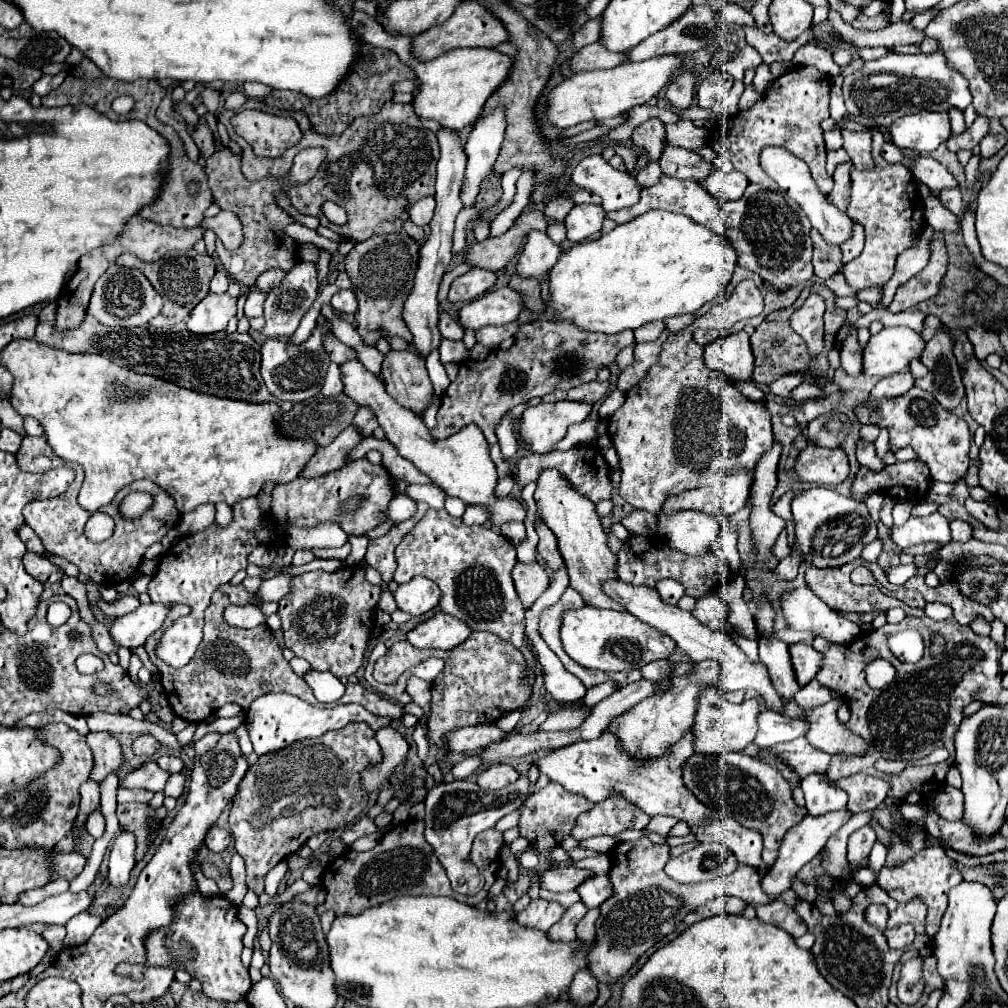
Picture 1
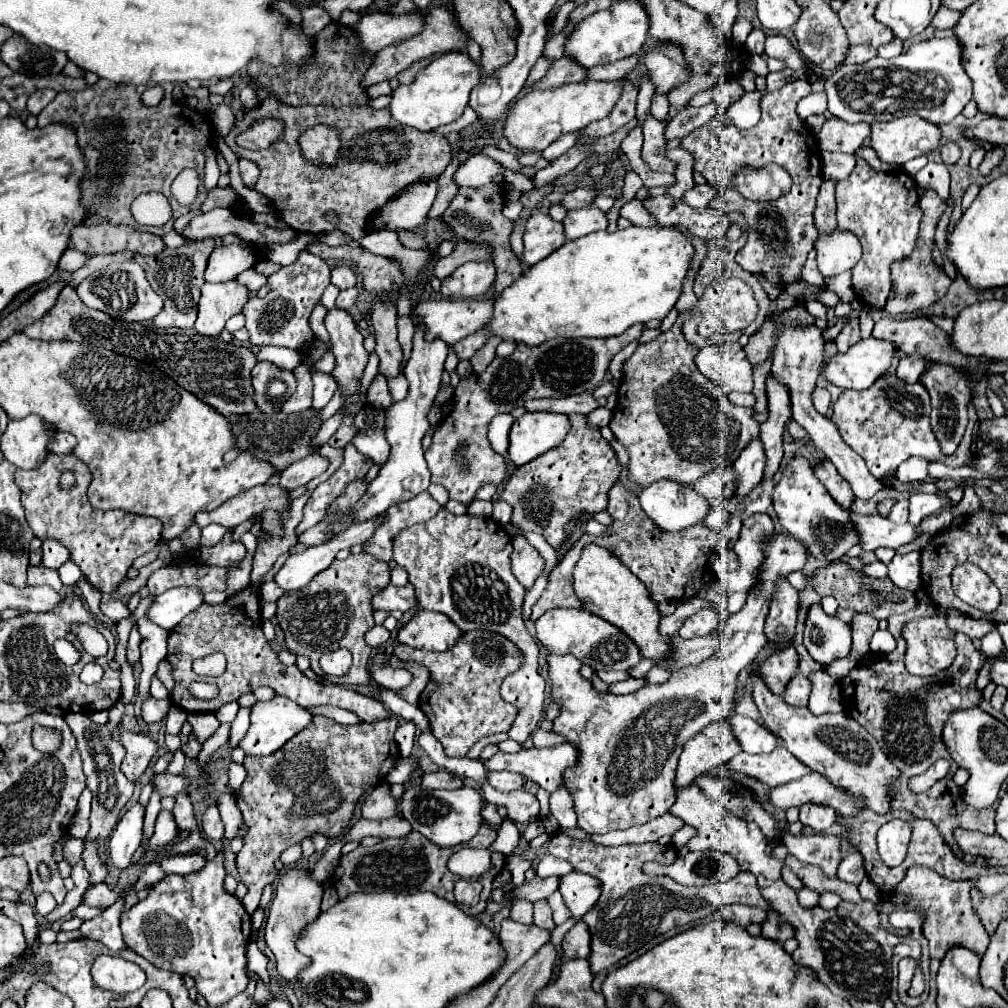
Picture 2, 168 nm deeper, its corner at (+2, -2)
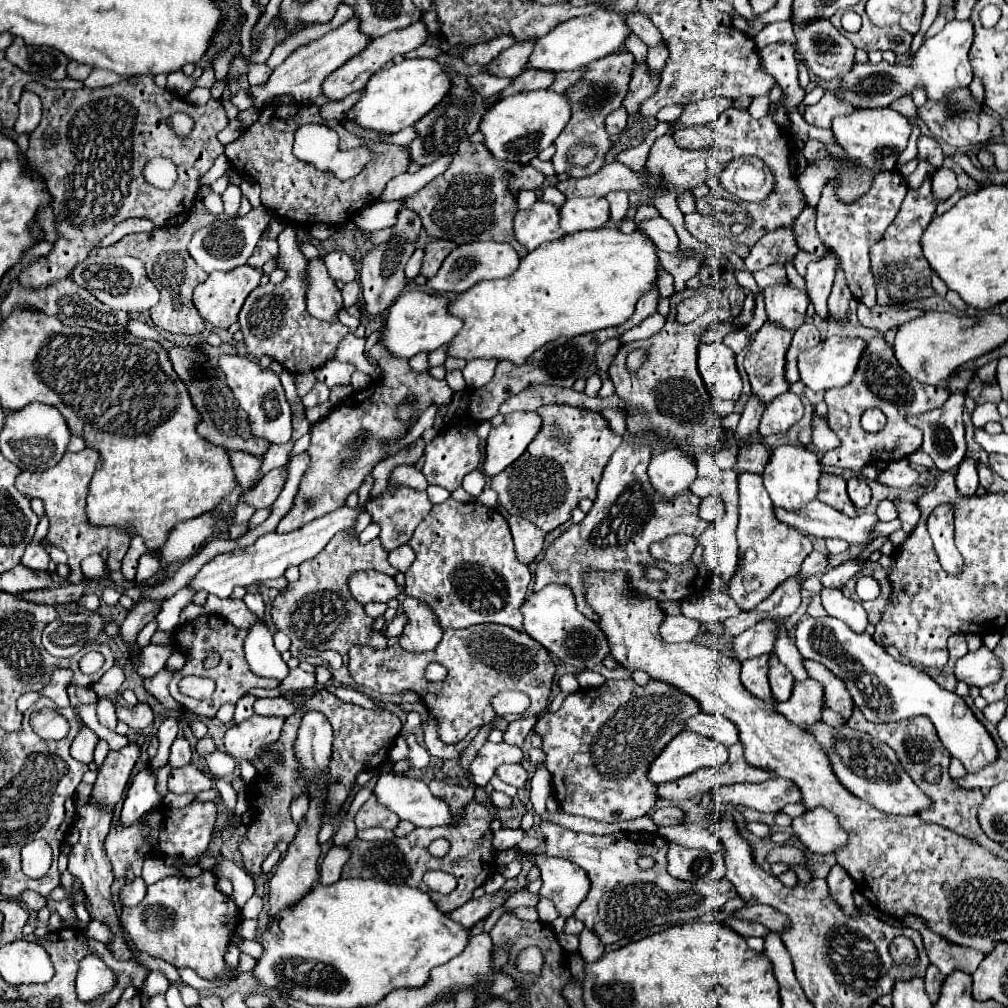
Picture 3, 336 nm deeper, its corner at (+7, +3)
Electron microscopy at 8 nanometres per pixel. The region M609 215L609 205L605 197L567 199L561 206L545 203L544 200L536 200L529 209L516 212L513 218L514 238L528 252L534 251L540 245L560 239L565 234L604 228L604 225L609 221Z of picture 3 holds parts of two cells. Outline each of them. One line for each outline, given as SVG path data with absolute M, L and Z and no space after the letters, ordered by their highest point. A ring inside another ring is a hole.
M605 197L567 199L559 206L559 211L559 224L564 234L604 228L610 215Z
M536 200L529 209L516 212L513 218L514 238L528 252L534 251L540 245L565 235L559 219L559 206L545 203L544 200Z

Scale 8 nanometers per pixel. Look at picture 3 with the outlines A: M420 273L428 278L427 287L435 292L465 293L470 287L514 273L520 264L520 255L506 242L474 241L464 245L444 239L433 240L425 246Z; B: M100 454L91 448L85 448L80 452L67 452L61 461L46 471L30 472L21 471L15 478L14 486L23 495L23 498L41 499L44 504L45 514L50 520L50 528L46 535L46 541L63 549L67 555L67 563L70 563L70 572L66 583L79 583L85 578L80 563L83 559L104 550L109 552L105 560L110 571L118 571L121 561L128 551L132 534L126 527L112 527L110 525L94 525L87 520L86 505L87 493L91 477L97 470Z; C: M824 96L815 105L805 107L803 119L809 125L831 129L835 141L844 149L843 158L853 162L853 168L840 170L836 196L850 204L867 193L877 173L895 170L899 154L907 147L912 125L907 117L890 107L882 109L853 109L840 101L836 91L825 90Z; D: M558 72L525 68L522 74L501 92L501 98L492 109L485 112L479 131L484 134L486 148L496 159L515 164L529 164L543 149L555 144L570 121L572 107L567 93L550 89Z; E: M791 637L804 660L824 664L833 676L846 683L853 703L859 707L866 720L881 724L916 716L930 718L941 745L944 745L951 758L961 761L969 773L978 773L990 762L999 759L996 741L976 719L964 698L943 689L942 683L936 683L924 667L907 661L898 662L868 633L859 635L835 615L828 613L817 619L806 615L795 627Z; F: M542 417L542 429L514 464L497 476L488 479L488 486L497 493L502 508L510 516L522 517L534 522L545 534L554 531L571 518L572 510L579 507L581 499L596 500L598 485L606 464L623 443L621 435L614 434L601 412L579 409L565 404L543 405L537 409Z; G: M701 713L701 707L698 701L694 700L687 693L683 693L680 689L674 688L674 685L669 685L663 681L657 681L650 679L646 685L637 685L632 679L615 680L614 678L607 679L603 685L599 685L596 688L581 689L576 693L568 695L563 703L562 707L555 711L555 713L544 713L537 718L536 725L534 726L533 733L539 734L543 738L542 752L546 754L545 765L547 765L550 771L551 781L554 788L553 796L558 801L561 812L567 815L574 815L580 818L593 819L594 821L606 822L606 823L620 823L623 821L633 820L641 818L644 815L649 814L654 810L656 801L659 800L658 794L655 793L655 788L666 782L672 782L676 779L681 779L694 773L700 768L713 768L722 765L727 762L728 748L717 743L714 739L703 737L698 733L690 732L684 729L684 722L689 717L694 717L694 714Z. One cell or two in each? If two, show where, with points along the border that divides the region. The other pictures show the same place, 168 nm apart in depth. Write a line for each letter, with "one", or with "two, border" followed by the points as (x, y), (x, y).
A: two, border (458, 245), (441, 262), (439, 269), (428, 278)
B: one
C: two, border (855, 109), (847, 115), (837, 115), (831, 121), (831, 128)
D: two, border (549, 88), (525, 90), (501, 98)
E: one
F: one
G: two, border (683, 729), (663, 747), (646, 771), (646, 775), (655, 786)

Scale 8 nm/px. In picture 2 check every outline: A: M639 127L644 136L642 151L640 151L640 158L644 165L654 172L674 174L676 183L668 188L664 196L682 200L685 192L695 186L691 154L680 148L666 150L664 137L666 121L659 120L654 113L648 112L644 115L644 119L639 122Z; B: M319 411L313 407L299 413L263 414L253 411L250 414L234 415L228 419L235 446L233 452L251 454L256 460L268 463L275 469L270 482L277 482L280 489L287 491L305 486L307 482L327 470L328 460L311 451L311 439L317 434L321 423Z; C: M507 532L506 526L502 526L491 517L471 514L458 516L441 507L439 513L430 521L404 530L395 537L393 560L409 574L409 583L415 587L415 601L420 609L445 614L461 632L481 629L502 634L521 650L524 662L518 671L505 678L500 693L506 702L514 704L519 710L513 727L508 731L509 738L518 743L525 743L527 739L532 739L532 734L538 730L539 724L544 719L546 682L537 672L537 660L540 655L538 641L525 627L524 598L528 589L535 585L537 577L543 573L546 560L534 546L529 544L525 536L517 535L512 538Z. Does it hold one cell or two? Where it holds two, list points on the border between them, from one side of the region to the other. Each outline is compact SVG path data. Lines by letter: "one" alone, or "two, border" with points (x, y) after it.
A: two, border (666, 150), (665, 155), (674, 164), (673, 173)
B: two, border (314, 453), (308, 456), (305, 455), (290, 463), (279, 474), (279, 479), (276, 481)
C: two, border (512, 538), (512, 552), (510, 554), (511, 572), (527, 589)

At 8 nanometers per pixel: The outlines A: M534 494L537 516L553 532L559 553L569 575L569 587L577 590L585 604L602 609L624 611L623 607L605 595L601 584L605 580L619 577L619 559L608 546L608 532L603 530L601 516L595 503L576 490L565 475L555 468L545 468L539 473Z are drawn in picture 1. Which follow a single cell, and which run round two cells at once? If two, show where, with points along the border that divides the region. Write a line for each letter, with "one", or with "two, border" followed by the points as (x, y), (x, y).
A: one

